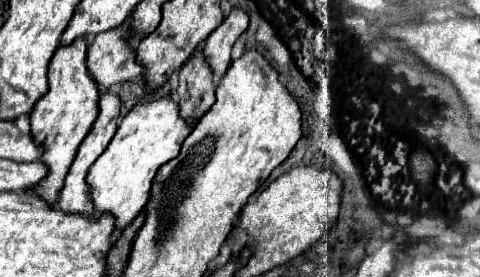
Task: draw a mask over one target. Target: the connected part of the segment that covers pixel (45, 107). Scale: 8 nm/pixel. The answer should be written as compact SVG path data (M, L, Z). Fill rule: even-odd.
M74 39L70 45L60 45L50 61L48 67L48 91L36 101L32 113L30 113L30 125L36 141L42 141L46 145L46 165L50 165L50 177L46 177L46 185L42 185L42 197L46 201L54 203L56 193L64 185L64 177L76 157L76 149L82 143L82 139L92 129L92 123L98 115L98 83L90 77L90 71L86 67L86 51L88 43L86 39Z

